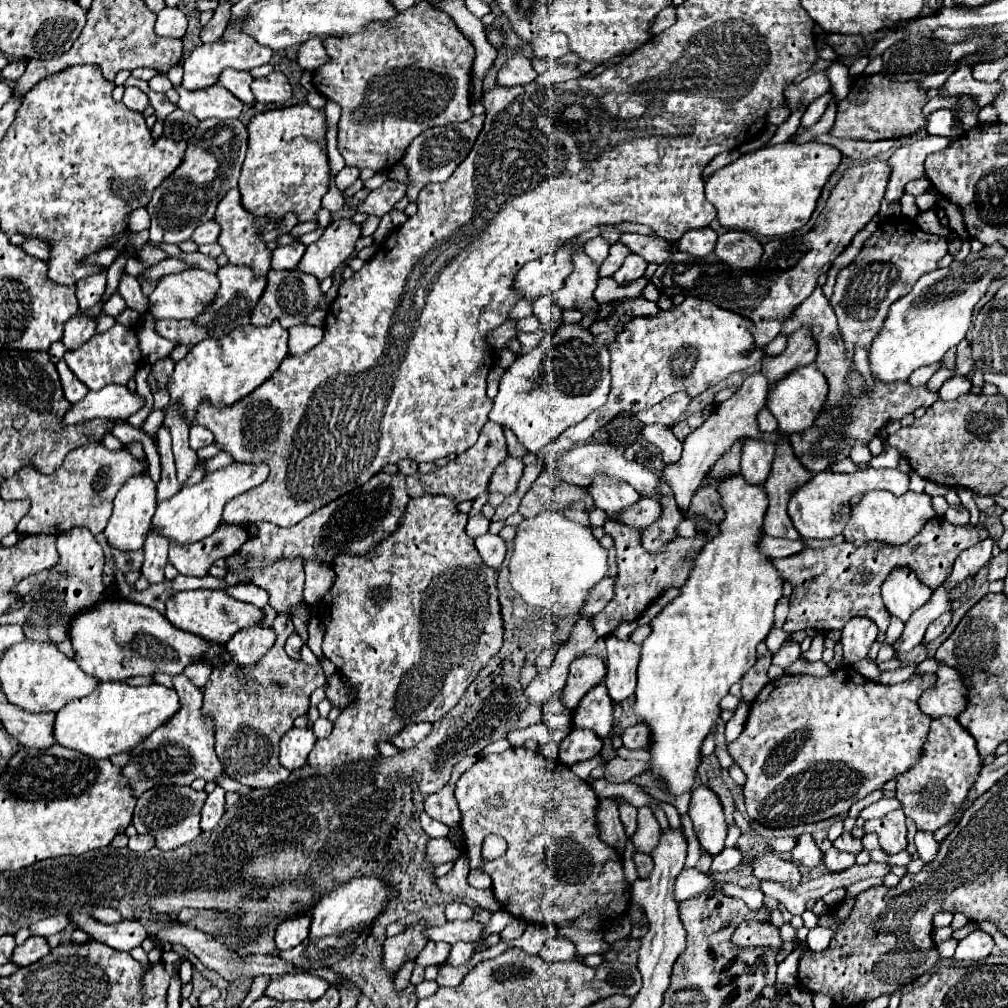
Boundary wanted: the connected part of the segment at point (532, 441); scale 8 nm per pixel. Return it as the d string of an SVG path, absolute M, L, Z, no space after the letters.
M562 324L552 338L546 338L532 352L518 356L500 380L490 422L508 426L528 452L540 452L566 428L582 422L606 402L610 392L610 354L596 344L590 330L576 324Z

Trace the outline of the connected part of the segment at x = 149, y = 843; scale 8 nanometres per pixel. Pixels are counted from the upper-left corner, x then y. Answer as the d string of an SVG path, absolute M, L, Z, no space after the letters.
M136 834L136 836L132 836L130 840L128 840L128 850L132 850L132 852L144 852L144 850L148 850L148 848L154 848L154 840L152 840L152 836L140 836L140 834Z

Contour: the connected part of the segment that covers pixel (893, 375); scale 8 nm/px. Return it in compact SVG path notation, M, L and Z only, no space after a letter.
M1002 244L984 246L980 252L972 254L978 256L966 258L960 266L954 262L950 268L938 268L936 272L922 276L910 294L892 304L880 336L876 336L868 350L874 378L882 382L908 380L916 368L942 360L952 346L958 346L966 338L974 306L988 292L992 280L1006 268L1002 262L1006 248Z

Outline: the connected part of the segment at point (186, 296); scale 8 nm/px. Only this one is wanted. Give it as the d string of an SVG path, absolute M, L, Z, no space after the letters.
M200 268L184 270L180 274L172 274L172 276L164 276L158 280L156 290L148 298L150 300L150 312L156 318L176 318L176 320L190 318L192 320L192 318L200 316L208 308L208 304L214 302L218 288L220 288L218 276L210 274L206 270L200 270Z

